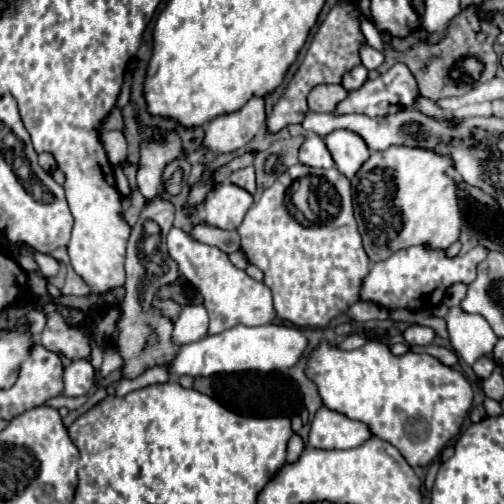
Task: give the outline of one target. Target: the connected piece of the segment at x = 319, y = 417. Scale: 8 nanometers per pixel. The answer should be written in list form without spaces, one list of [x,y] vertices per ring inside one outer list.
[[[320,406],[308,434],[308,444],[312,448],[354,448],[372,438],[372,432],[356,420],[346,418],[326,406]]]

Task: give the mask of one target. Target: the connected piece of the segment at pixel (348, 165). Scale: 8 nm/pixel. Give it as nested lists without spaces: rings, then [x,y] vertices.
[[[334,130],[324,136],[324,142],[336,162],[336,168],[346,178],[352,178],[360,170],[360,164],[364,164],[364,160],[368,160],[370,156],[364,140],[350,130]]]

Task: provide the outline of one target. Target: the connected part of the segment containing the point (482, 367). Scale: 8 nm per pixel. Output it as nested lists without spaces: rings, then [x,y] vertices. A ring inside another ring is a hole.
[[[484,356],[484,358],[480,358],[480,360],[476,360],[472,368],[474,368],[474,372],[476,372],[476,376],[484,380],[484,378],[488,378],[488,376],[492,374],[492,370],[496,368],[496,362],[494,362],[492,358],[486,358],[486,356]]]

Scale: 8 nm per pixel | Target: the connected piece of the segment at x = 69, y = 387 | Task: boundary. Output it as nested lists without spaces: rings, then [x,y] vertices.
[[[80,358],[70,362],[64,370],[64,396],[82,396],[88,394],[94,382],[94,368],[90,360]]]

